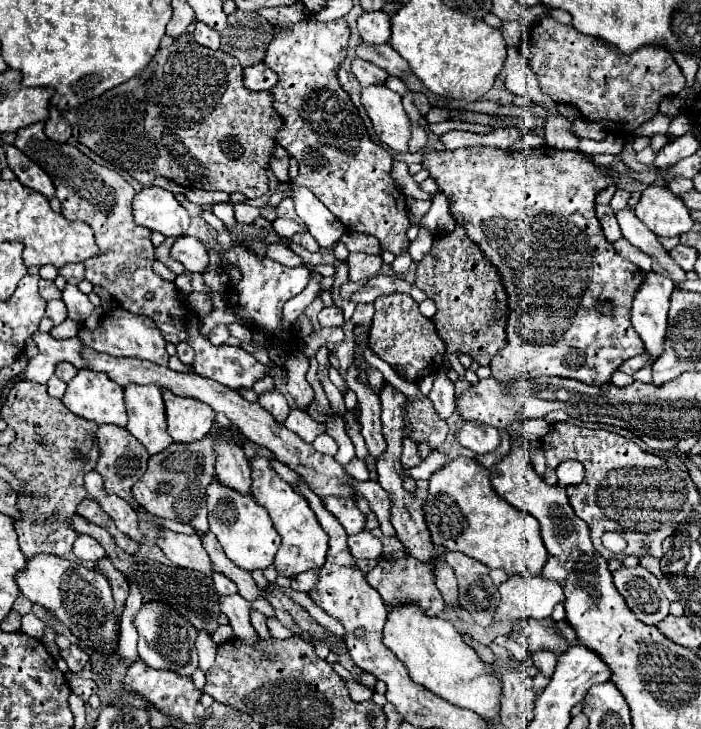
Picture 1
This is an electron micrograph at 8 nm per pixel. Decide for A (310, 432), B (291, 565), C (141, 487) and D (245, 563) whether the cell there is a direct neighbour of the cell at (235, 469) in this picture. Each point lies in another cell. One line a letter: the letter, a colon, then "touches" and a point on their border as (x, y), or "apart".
A: apart
B: touches (251, 478)
C: touches (216, 451)
D: touches (232, 488)

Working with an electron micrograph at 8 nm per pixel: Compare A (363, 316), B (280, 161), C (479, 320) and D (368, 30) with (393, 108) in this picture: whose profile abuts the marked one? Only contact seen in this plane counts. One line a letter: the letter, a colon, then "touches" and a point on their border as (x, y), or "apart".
A: apart
B: apart
C: apart
D: apart

